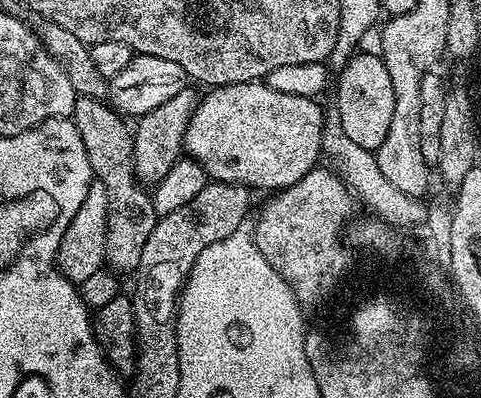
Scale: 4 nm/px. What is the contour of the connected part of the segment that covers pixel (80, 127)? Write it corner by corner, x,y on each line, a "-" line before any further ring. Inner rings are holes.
81,96
76,98
70,119
75,123
78,135
82,135
82,147
86,147
86,159
90,159
93,178
106,187
108,231
104,260
107,268
120,275
131,274
140,265
142,247
146,247
146,239
150,239
150,231
154,231
158,214
152,206
151,192
136,179
129,126
124,126
125,118
104,101

